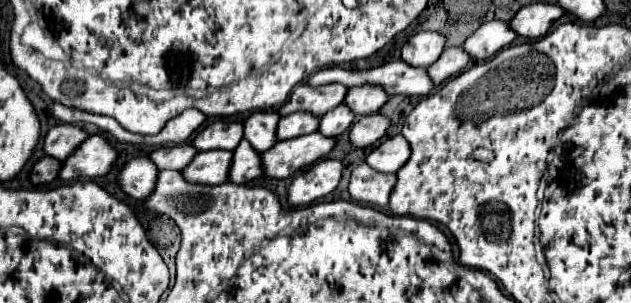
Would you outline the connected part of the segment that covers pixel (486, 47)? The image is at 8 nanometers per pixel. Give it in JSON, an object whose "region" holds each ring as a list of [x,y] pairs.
{"region":[[[491,20],[491,22],[481,24],[481,28],[465,40],[463,48],[467,52],[471,52],[471,56],[475,60],[487,60],[495,52],[511,46],[511,42],[515,38],[517,38],[517,32],[511,30],[509,22],[505,22],[505,20]]]}

